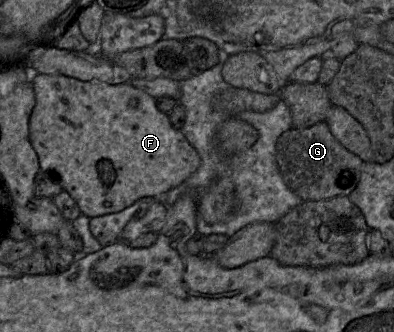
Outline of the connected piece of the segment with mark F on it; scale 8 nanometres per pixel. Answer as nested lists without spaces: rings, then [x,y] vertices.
[[[32,73],[32,85],[36,104],[29,120],[29,138],[38,155],[40,169],[46,171],[53,179],[56,179],[58,174],[63,190],[71,195],[78,204],[82,214],[89,218],[120,212],[131,206],[138,199],[146,196],[164,196],[168,191],[182,184],[200,166],[200,157],[198,153],[190,145],[181,130],[176,130],[172,126],[168,115],[158,110],[156,100],[143,90],[134,87],[129,82],[113,85],[99,80],[82,81],[66,75]]]

